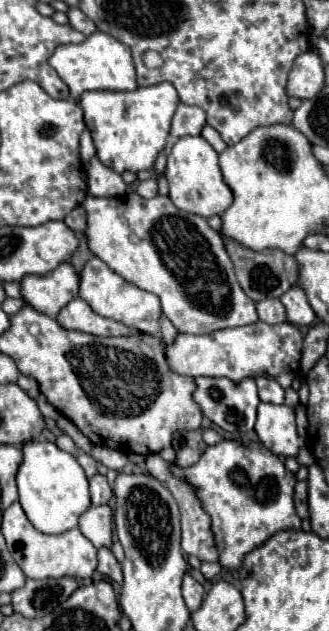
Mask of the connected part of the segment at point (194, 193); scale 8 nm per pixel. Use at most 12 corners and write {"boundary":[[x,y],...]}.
{"boundary":[[201,136],[167,156],[169,198],[179,210],[223,214],[233,194],[219,156]]}

